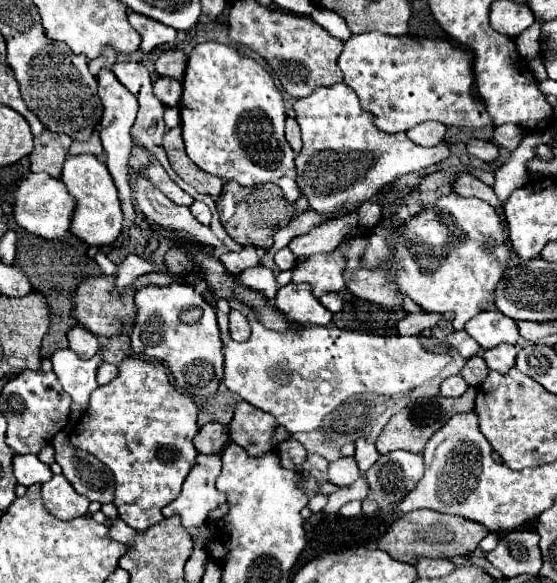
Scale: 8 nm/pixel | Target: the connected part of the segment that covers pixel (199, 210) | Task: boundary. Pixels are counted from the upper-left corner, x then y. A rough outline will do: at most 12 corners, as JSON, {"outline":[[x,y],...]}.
{"outline":[[194,201],[190,211],[202,225],[210,225],[210,209],[202,201]]}

